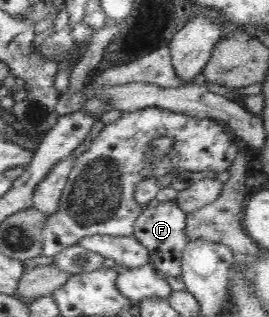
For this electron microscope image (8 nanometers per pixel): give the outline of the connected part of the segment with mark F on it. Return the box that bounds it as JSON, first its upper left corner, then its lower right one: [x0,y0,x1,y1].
[133,200,188,277]

